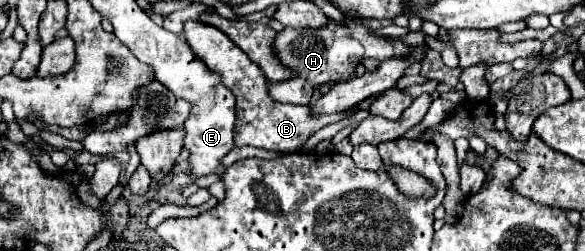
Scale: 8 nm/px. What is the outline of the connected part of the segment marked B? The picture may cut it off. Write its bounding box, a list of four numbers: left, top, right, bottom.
[184,20,376,152]

